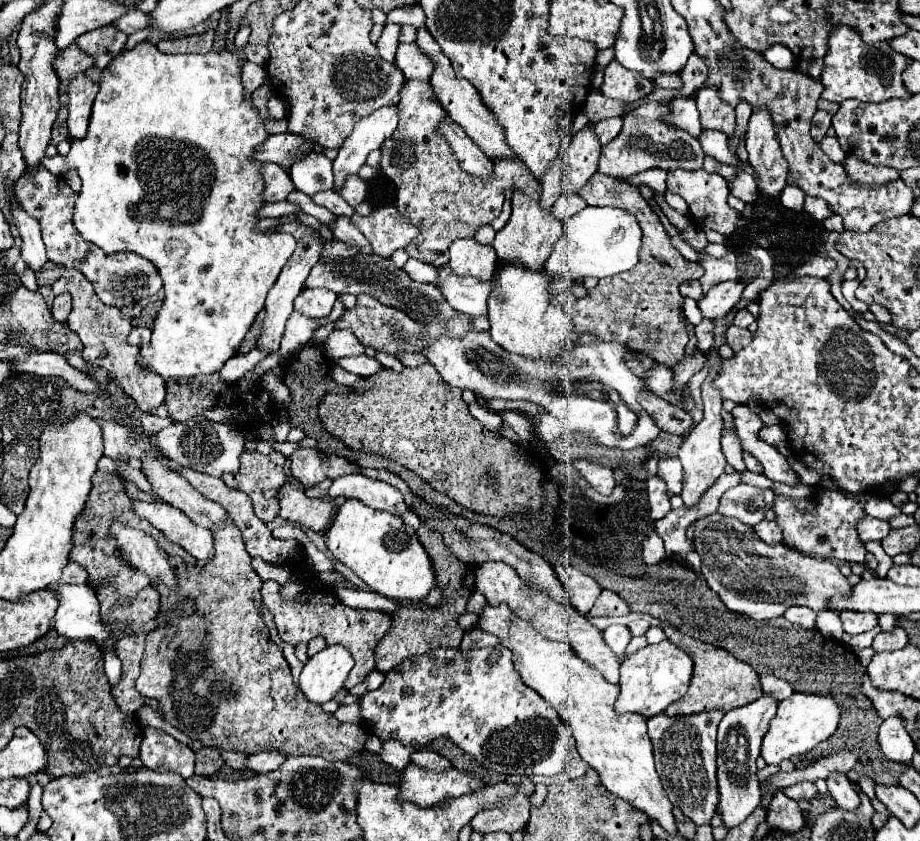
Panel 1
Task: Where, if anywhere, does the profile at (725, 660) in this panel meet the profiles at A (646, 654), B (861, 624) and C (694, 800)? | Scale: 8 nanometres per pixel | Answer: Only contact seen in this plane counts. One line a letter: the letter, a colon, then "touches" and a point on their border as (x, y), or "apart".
A: touches (691, 673)
B: apart
C: touches (694, 713)

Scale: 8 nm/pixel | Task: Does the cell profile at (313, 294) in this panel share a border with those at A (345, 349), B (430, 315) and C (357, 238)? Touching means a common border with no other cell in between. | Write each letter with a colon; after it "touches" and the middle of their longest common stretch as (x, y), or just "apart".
A: apart
B: touches (322, 287)
C: apart

